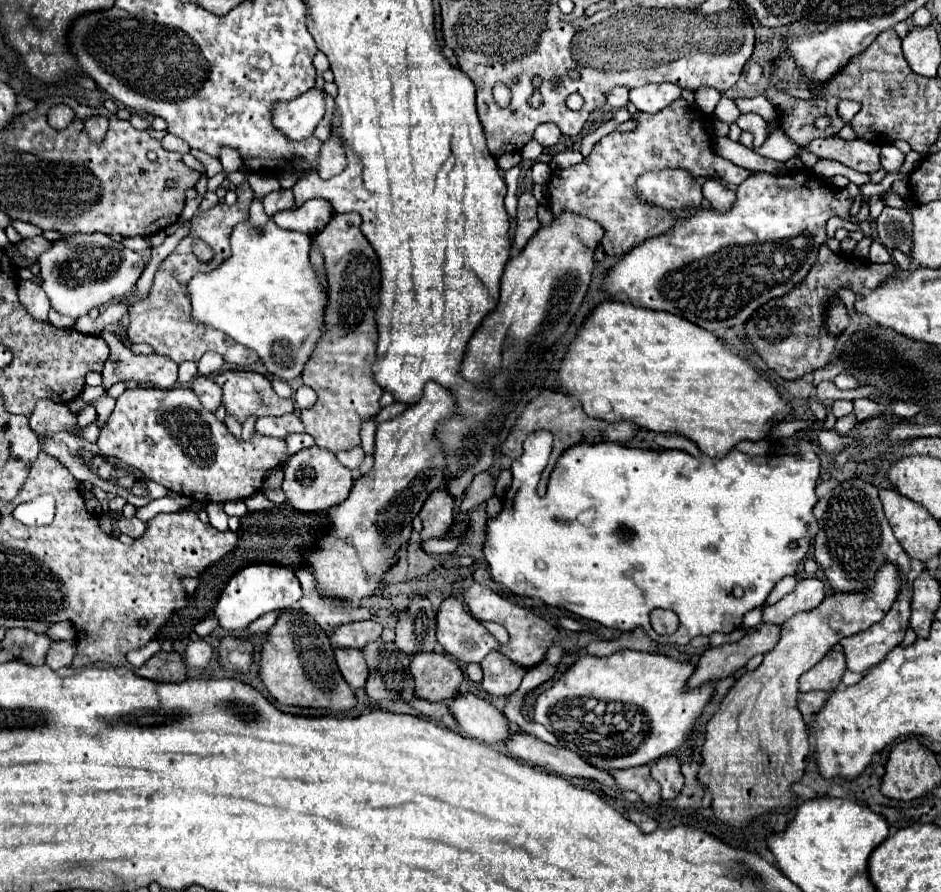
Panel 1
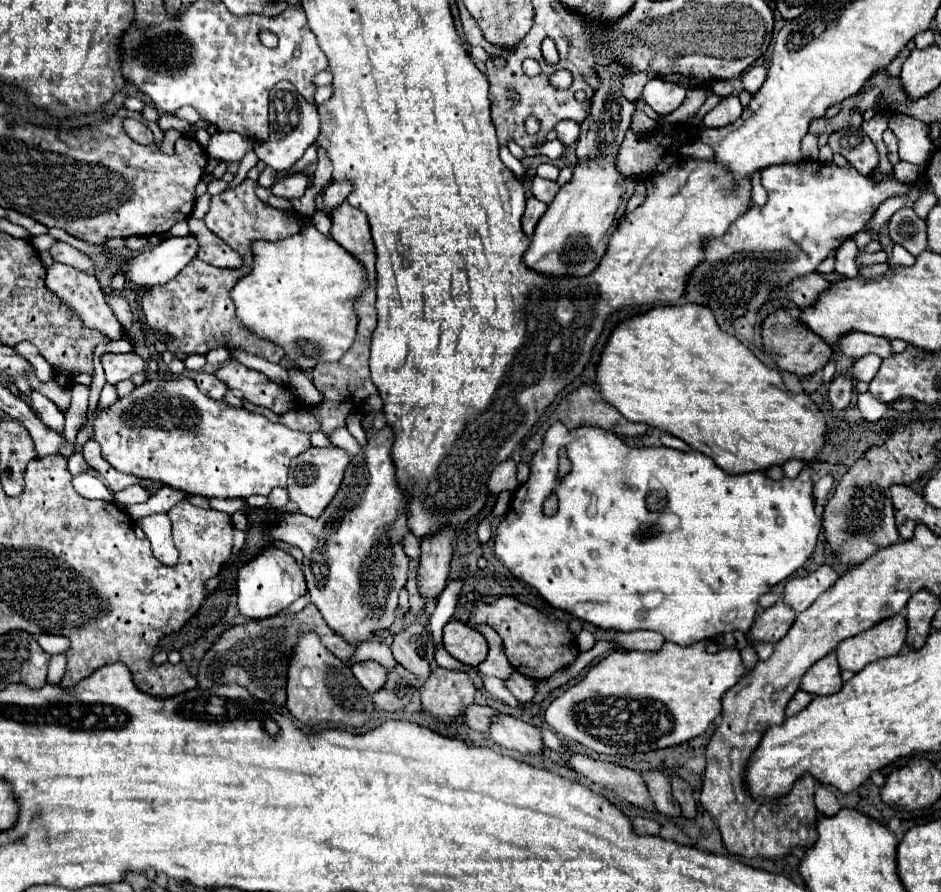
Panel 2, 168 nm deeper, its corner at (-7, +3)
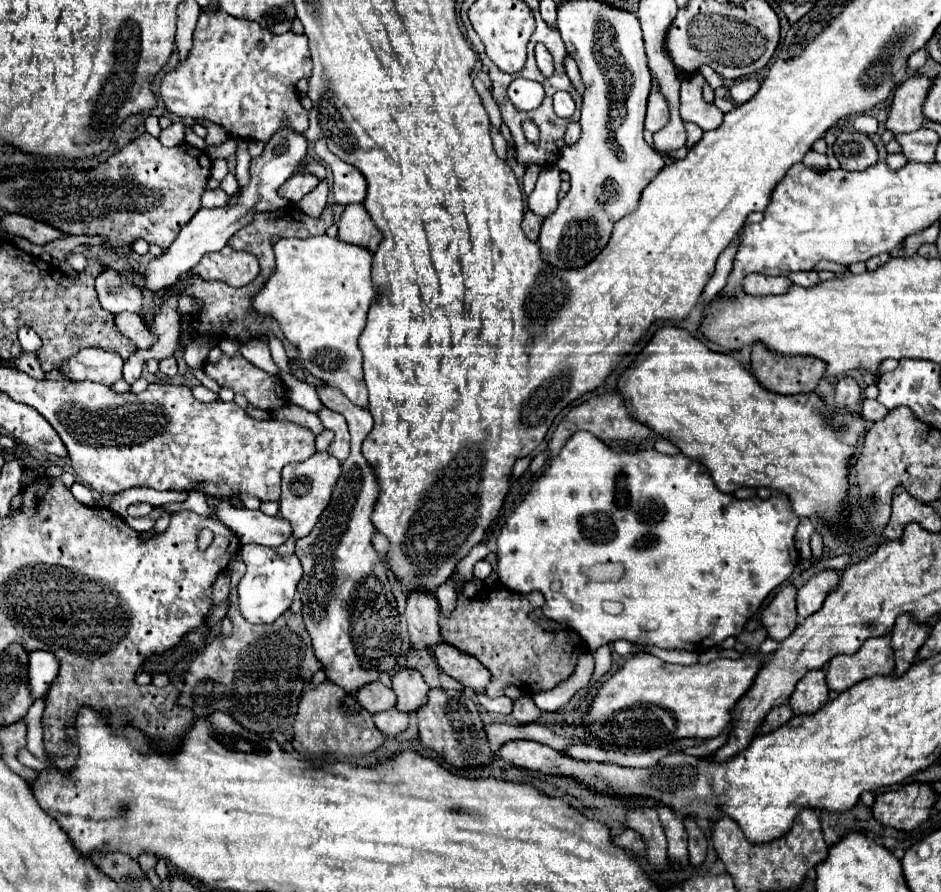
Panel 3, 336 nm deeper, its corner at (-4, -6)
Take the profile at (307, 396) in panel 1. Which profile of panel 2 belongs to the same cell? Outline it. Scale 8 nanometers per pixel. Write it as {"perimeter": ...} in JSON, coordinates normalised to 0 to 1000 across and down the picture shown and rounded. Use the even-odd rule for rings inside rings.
{"perimeter":[[[307,411],[307,423],[309,423],[309,436],[322,454],[337,454],[341,450],[341,441],[322,416]]]}

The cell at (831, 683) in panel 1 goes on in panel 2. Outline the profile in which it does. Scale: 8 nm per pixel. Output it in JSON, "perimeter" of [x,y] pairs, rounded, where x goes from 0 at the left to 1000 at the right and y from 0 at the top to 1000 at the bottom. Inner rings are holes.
{"perimeter":[[[887,732],[870,739],[851,761],[851,772],[862,779],[883,779],[889,777],[894,768],[894,748]]]}

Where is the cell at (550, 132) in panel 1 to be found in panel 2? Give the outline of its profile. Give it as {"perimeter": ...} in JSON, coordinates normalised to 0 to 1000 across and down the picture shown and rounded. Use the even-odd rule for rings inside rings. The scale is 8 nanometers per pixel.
{"perimeter":[[[594,136],[590,140],[590,149],[598,163],[607,163],[615,154],[615,140],[611,136]]]}

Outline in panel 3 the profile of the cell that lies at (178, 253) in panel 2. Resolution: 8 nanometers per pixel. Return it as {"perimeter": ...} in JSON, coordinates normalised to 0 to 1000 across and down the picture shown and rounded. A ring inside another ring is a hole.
{"perimeter":[[[306,143],[295,146],[283,159],[278,175],[266,182],[266,204],[253,213],[251,226],[238,233],[213,233],[206,240],[206,244],[191,258],[189,267],[183,271],[179,283],[159,291],[155,300],[155,323],[162,327],[168,327],[179,323],[181,318],[187,318],[189,309],[200,305],[204,298],[208,298],[217,285],[236,280],[242,274],[242,269],[249,265],[249,260],[253,260],[259,251],[268,249],[270,240],[285,238],[285,235],[291,238],[306,231],[308,226],[295,220],[295,211],[310,197],[310,193],[317,191],[321,177],[325,175],[325,161],[327,161],[325,155],[312,146],[306,146]]]}

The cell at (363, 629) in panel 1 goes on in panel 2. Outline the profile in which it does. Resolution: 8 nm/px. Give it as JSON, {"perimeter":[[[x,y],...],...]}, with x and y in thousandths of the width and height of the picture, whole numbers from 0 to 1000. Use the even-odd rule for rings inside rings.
{"perimeter":[[[326,678],[322,685],[313,689],[292,689],[288,694],[275,694],[275,696],[265,696],[258,701],[243,703],[233,719],[218,732],[214,739],[211,748],[211,770],[214,772],[224,772],[228,768],[239,768],[239,766],[254,766],[265,777],[277,786],[290,786],[294,790],[303,788],[303,757],[305,757],[305,739],[313,725],[316,712],[322,707],[335,707],[339,710],[343,723],[360,739],[371,739],[375,737],[379,723],[369,721],[360,710],[352,707],[348,703],[345,694],[339,689],[339,683],[335,678]]]}

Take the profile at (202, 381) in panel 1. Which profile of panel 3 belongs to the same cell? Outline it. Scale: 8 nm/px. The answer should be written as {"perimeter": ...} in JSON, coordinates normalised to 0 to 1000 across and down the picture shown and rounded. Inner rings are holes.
{"perimeter":[[[215,430],[206,433],[206,435],[204,435],[204,442],[206,442],[206,446],[213,448],[213,451],[227,451],[227,448],[232,448],[232,442],[225,439],[225,437],[221,437],[221,435],[217,435]]]}

